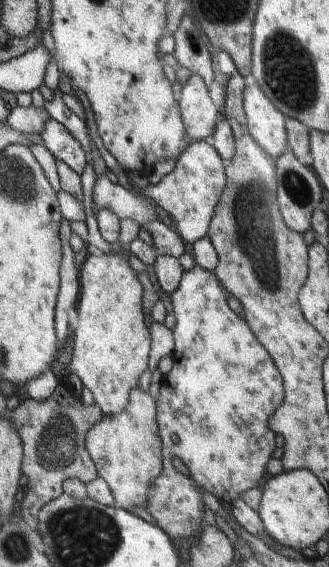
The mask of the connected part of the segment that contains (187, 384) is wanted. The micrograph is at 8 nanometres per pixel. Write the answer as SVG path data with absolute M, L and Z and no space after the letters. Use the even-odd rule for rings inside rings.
M193 266L193 270L183 272L179 286L177 286L175 292L169 296L169 300L171 300L171 312L173 312L173 316L175 316L175 326L173 326L173 352L171 352L173 366L171 366L171 370L169 370L165 376L161 376L159 398L157 398L157 402L155 402L155 404L157 404L157 428L159 428L159 436L161 436L161 442L163 442L163 448L161 448L161 466L163 466L163 470L161 470L161 474L153 480L153 484L151 484L151 488L149 488L149 496L147 496L147 506L145 506L145 508L147 508L147 512L153 516L155 524L157 524L171 540L175 540L175 538L199 536L201 530L203 530L203 526L205 526L205 522L201 522L201 512L203 512L201 504L205 504L205 500L201 500L197 488L203 488L205 492L213 494L219 502L229 502L229 504L231 504L231 500L239 500L245 490L255 488L257 482L261 482L261 478L263 478L263 474L265 474L265 464L267 464L267 460L271 458L271 452L275 450L275 442L273 442L275 432L271 432L271 430L267 428L267 418L269 418L271 414L275 414L275 408L281 406L283 396L285 396L285 390L283 390L281 374L279 374L279 370L271 364L271 360L269 360L271 356L267 354L267 350L253 338L253 332L251 332L251 328L247 326L247 322L241 320L237 314L233 314L233 312L227 308L227 294L225 294L223 286L219 284L219 280L215 278L213 272L207 272L207 270L203 270L201 266ZM173 458L177 458L179 462L183 462L183 466L187 468L187 476L179 474L179 472L173 468L173 464L171 464Z

